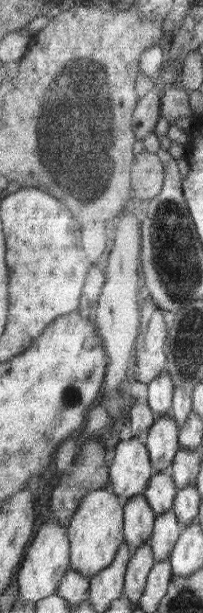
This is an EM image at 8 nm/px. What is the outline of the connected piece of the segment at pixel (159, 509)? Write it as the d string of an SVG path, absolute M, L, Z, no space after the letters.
M159 471L151 481L151 487L146 490L155 511L161 515L175 509L180 486L171 471Z

